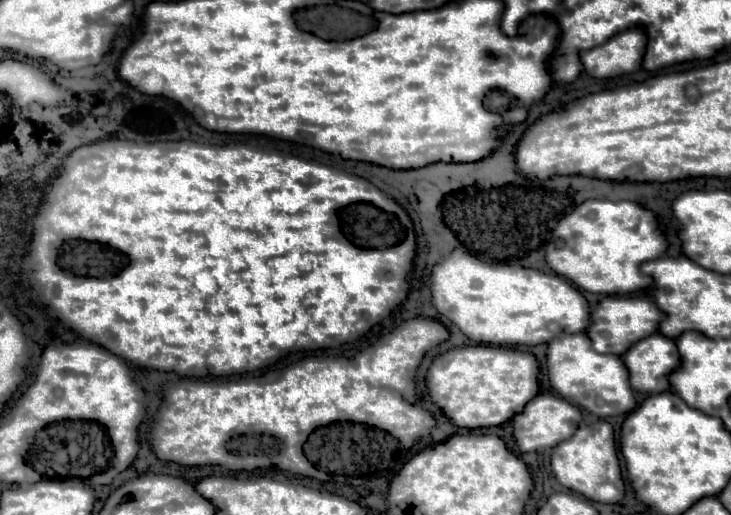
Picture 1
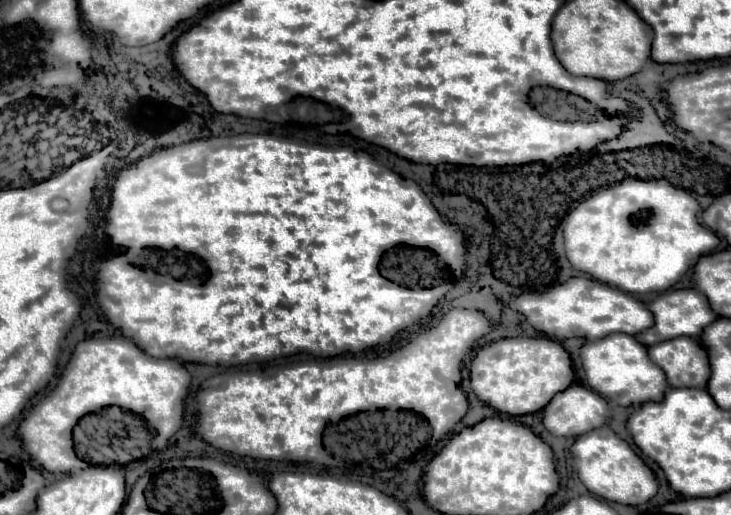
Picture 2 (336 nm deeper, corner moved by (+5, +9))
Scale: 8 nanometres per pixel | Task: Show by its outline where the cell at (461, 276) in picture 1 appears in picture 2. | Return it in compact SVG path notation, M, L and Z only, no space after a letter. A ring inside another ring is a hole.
M585 276L569 278L569 282L551 286L545 292L511 296L507 306L525 314L525 318L537 332L545 336L555 336L555 340L565 340L573 336L585 340L599 340L605 338L607 334L619 334L619 332L635 336L647 330L647 326L653 326L651 310L647 310L647 306L641 300L633 298L631 294L619 288L607 286L603 282Z

